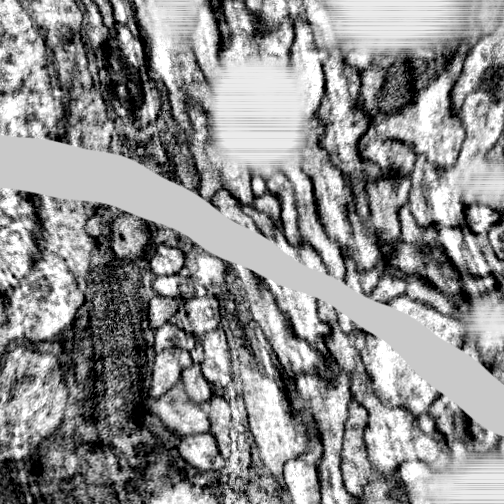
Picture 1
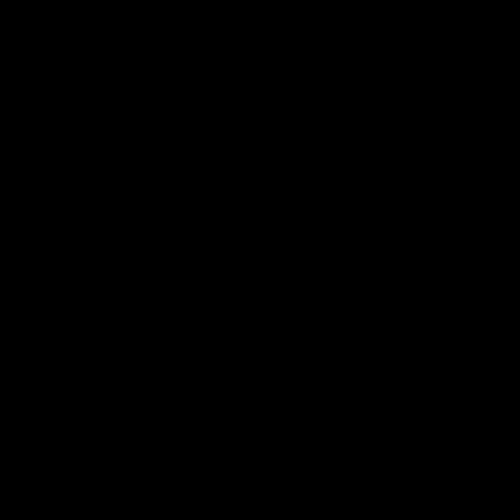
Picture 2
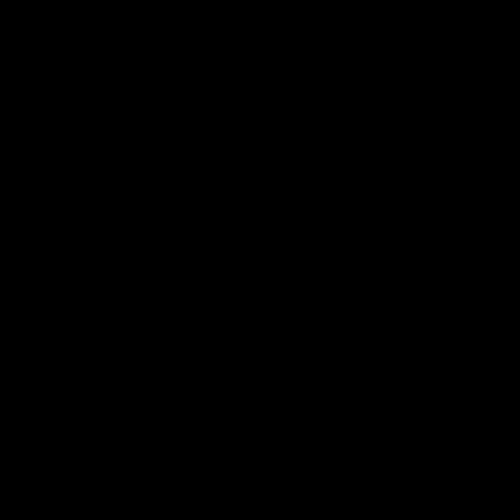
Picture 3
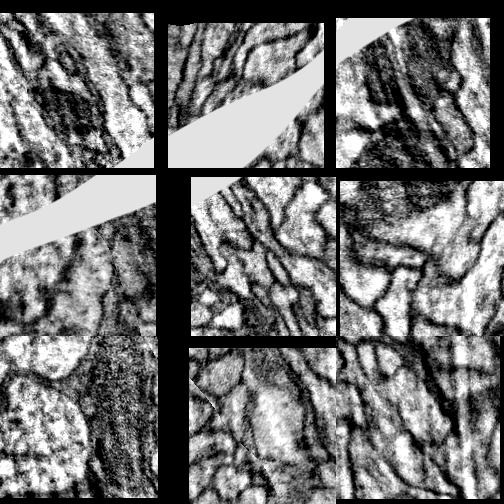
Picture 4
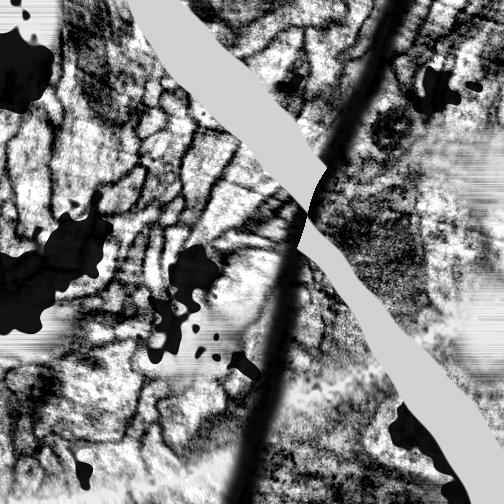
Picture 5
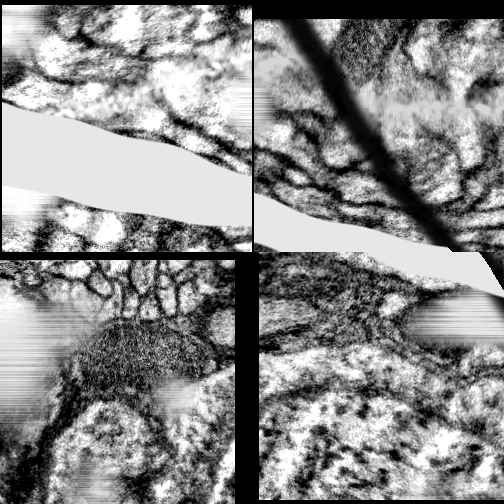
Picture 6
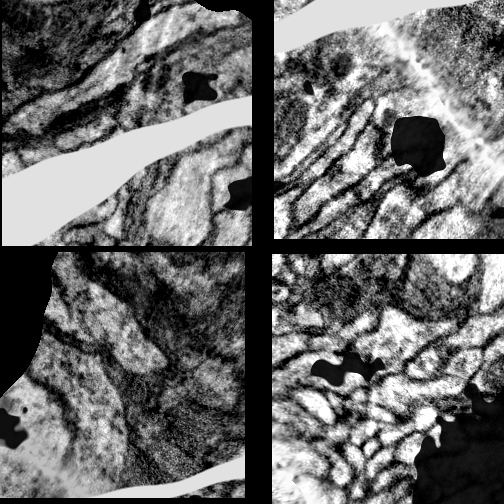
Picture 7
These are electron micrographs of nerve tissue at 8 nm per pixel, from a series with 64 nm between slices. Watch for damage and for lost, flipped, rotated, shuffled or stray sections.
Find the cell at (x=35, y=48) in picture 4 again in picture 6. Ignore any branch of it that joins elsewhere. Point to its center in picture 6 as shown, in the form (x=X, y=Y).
(x=484, y=351)

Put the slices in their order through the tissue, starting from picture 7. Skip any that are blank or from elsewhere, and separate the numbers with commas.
7, 5, 1, 6, 4

